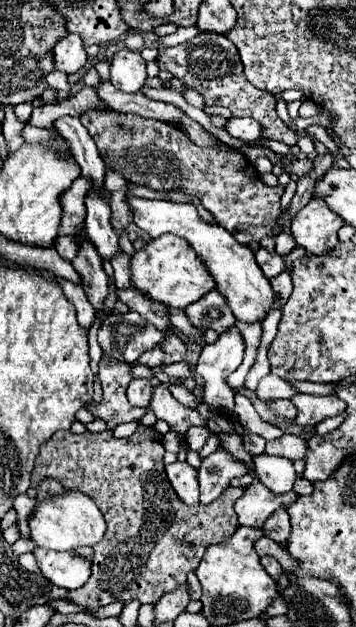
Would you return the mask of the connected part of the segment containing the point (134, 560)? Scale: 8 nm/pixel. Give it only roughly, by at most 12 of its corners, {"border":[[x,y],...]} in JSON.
{"border":[[61,430],[37,474],[107,522],[81,608],[155,604],[229,540],[227,488],[187,506],[163,436]]}

